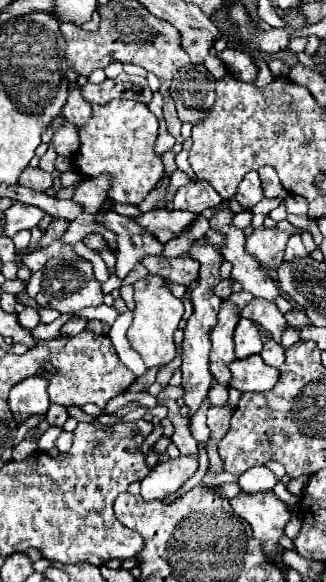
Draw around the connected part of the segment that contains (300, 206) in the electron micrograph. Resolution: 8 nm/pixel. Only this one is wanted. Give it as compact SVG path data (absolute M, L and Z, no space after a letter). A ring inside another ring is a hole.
M289 194L285 198L285 206L288 213L296 215L306 215L308 211L308 203L305 198Z

